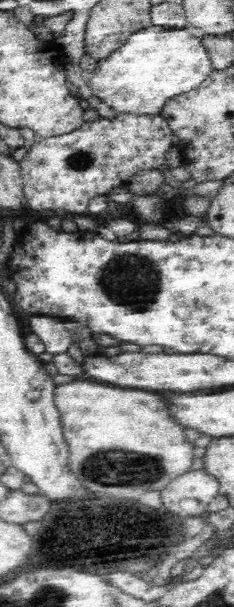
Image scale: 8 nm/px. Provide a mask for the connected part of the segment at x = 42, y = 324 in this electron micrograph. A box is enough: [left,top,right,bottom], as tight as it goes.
[29,316,71,355]

